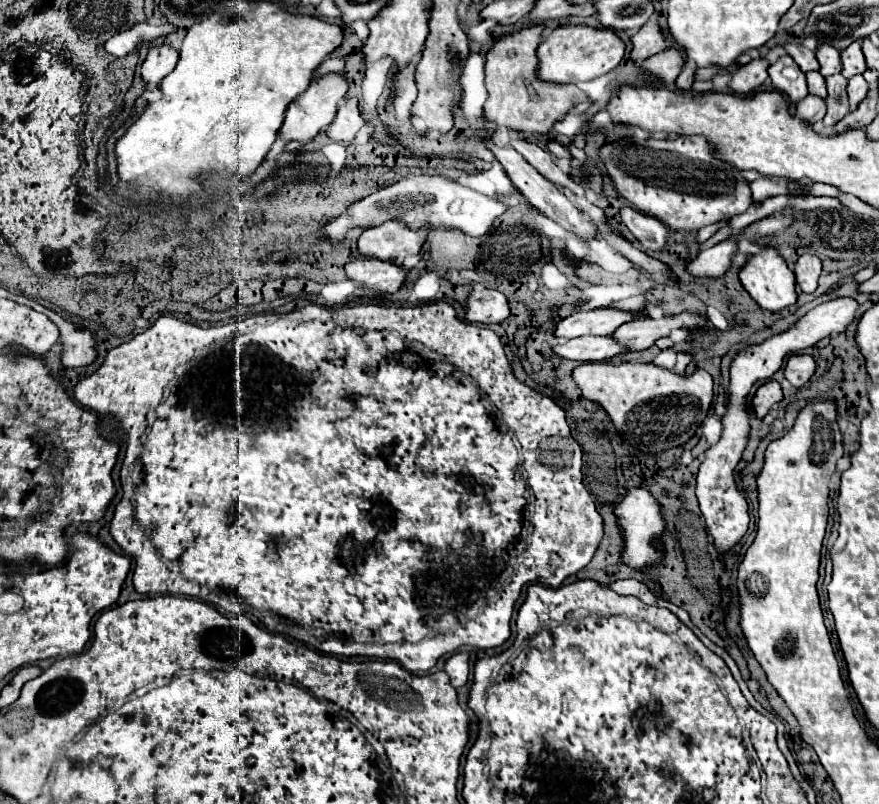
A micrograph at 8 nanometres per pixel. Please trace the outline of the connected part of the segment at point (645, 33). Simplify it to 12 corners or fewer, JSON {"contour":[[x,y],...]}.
{"contour":[[649,19],[631,37],[635,63],[667,47],[661,27]]}

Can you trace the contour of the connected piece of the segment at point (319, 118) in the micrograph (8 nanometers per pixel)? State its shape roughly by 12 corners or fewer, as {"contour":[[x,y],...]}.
{"contour":[[339,73],[311,81],[285,111],[279,137],[309,143],[347,93]]}

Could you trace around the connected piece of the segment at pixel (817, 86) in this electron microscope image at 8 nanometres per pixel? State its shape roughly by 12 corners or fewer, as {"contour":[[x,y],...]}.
{"contour":[[817,71],[807,73],[811,95],[827,97],[825,79]]}

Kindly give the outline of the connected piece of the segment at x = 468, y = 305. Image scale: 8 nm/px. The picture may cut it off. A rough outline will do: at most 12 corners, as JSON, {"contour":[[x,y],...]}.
{"contour":[[475,287],[465,301],[465,321],[501,323],[507,297]]}

